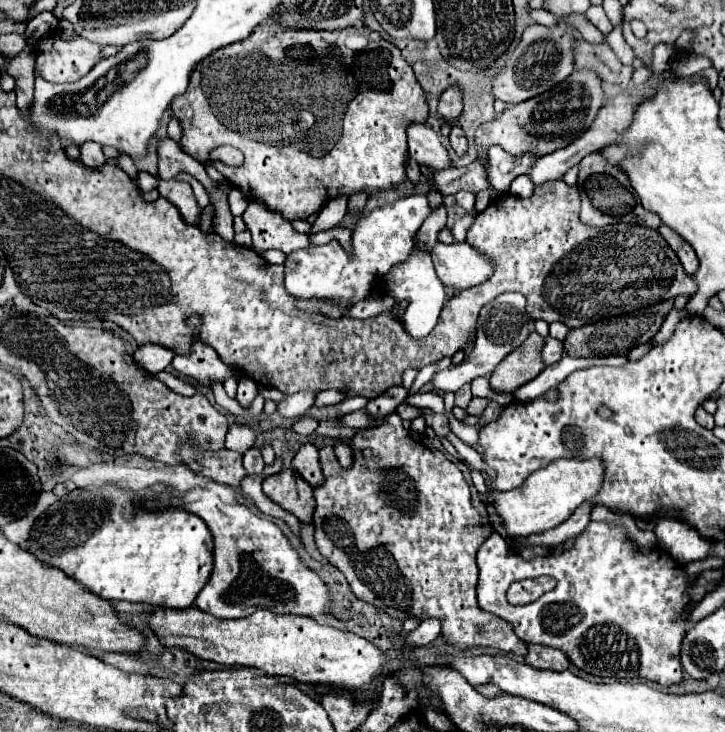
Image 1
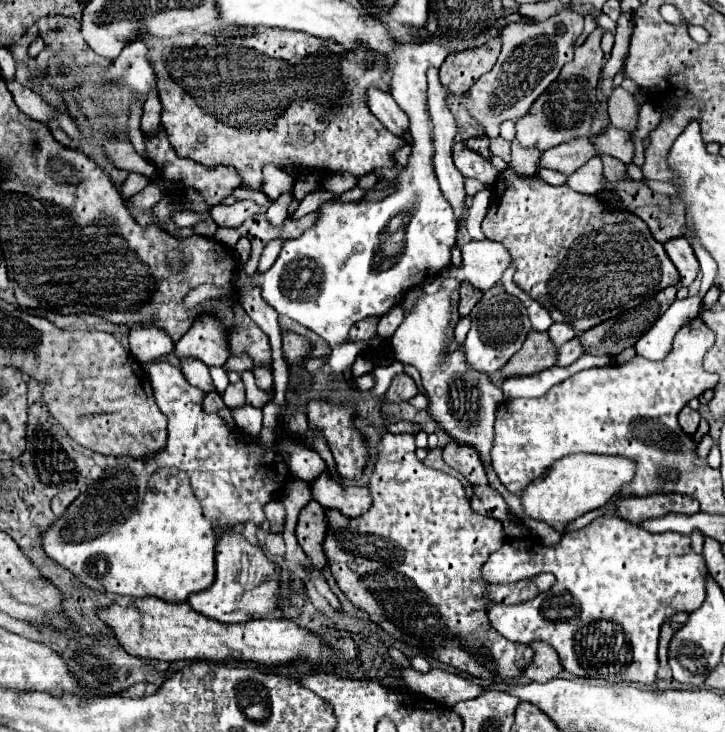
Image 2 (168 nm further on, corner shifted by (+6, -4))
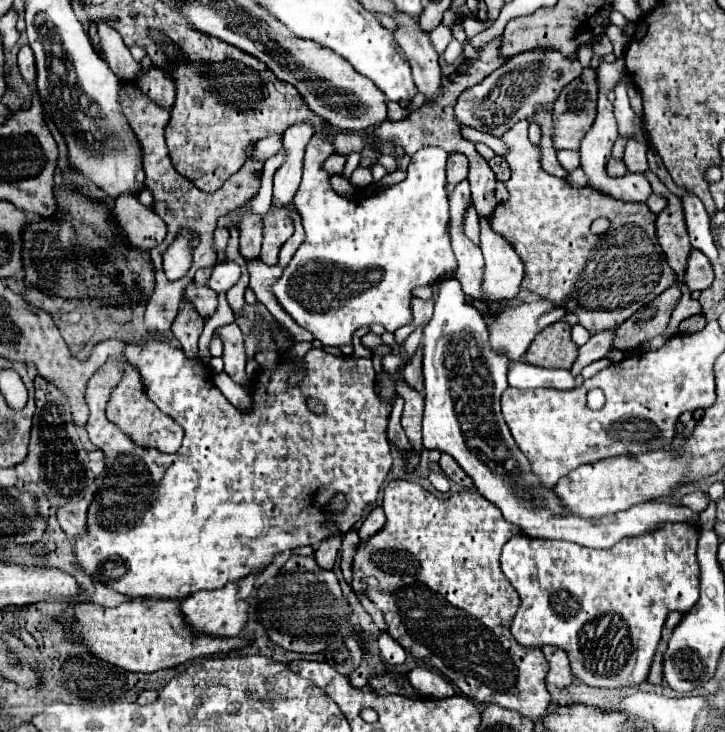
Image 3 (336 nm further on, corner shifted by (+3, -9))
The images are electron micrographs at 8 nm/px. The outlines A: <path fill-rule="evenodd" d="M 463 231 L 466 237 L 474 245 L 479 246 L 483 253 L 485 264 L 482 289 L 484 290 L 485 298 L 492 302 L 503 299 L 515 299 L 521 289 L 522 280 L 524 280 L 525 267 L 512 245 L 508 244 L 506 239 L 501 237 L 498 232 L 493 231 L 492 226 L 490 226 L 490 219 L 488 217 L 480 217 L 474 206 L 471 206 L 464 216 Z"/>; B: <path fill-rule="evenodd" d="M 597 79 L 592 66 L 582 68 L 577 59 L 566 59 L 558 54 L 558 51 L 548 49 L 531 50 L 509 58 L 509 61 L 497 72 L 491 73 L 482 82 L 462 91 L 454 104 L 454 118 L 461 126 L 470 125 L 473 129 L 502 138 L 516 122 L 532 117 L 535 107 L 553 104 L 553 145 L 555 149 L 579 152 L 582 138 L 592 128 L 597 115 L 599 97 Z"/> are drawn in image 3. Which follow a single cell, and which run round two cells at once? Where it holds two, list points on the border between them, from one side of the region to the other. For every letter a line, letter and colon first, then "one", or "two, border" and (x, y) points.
A: two, border (480, 217), (478, 220), (480, 229), (479, 245)
B: two, border (583, 68), (580, 76), (572, 80), (559, 93), (553, 103)

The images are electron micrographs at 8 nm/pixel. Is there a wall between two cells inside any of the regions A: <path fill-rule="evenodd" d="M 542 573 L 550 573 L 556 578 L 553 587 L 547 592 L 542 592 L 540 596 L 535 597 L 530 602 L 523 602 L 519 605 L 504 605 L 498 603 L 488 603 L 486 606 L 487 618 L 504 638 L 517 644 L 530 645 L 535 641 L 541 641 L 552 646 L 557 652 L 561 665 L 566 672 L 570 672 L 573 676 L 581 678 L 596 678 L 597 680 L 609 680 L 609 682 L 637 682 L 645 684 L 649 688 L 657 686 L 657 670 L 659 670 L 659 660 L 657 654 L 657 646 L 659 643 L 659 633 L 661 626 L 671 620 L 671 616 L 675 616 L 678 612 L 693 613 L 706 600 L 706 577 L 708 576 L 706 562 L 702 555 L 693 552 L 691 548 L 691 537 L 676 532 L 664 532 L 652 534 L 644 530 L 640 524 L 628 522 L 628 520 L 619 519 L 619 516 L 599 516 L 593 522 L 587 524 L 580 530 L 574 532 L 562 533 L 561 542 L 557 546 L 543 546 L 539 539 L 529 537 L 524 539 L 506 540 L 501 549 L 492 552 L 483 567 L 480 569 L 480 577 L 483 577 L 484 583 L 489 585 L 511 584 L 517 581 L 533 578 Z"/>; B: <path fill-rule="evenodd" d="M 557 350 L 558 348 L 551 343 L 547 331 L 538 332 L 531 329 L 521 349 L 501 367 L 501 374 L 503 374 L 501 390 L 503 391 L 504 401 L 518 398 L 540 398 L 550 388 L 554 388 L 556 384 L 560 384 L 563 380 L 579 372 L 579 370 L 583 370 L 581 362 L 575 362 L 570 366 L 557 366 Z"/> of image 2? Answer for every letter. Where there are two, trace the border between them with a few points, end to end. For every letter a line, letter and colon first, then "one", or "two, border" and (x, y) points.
A: one
B: two, border (555, 365), (531, 375), (513, 375), (503, 379)

